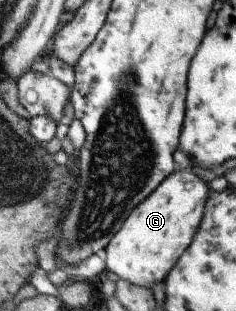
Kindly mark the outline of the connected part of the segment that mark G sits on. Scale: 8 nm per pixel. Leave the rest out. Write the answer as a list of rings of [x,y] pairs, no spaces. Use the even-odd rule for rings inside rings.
[[[189,167],[167,175],[136,209],[132,209],[103,249],[105,269],[116,274],[118,279],[140,285],[144,289],[163,282],[196,235],[202,219],[202,209],[208,199],[209,188],[206,184]]]

